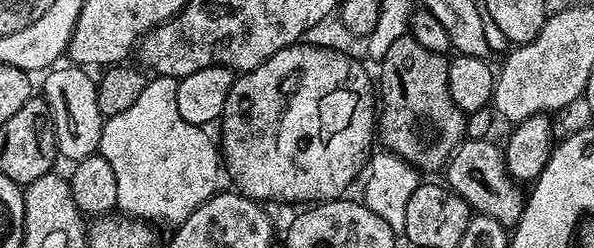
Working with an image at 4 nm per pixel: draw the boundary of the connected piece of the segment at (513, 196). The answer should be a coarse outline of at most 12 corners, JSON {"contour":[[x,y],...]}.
{"contour":[[464,139],[446,187],[514,229],[524,189],[500,145]]}

